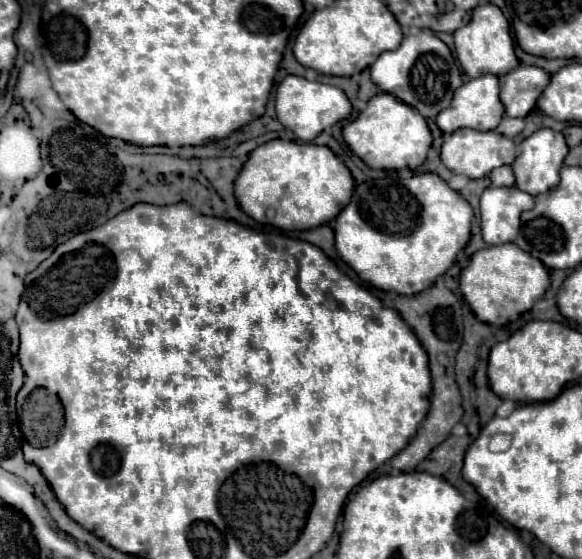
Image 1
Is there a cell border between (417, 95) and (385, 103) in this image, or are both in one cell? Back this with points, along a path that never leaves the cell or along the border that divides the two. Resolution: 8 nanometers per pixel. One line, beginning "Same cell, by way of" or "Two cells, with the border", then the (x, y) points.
Two cells, with the border (380, 91), (394, 94), (400, 101), (406, 102), (423, 115), (433, 137), (430, 149)

